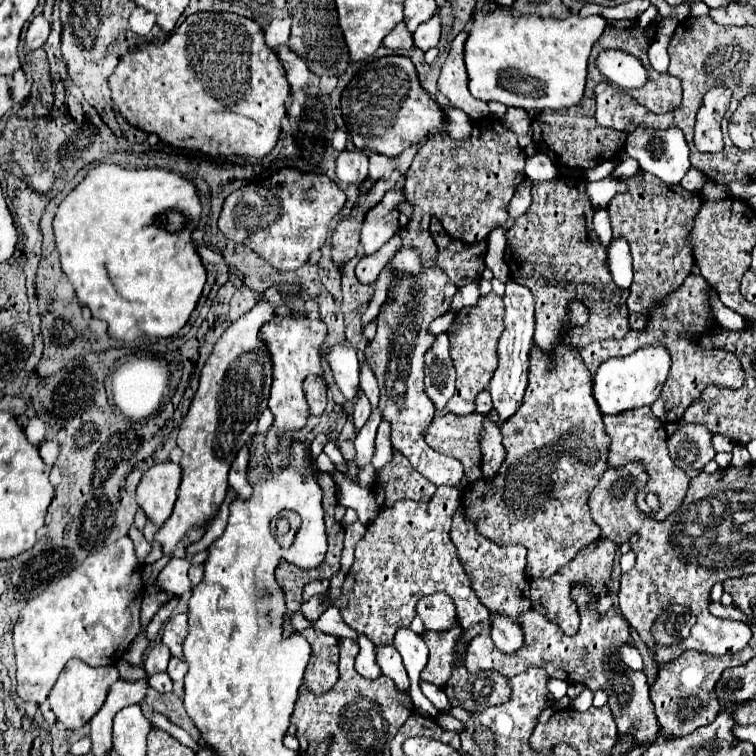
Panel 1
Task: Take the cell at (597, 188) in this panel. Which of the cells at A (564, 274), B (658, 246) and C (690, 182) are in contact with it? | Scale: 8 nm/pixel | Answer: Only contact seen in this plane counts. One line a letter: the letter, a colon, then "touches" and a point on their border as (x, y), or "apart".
A: touches (588, 196)
B: touches (617, 193)
C: apart

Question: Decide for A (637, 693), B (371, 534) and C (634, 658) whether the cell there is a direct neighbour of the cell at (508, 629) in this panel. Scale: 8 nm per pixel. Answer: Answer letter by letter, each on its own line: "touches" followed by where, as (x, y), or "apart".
A: touches (508, 653)
B: touches (490, 625)
C: apart

